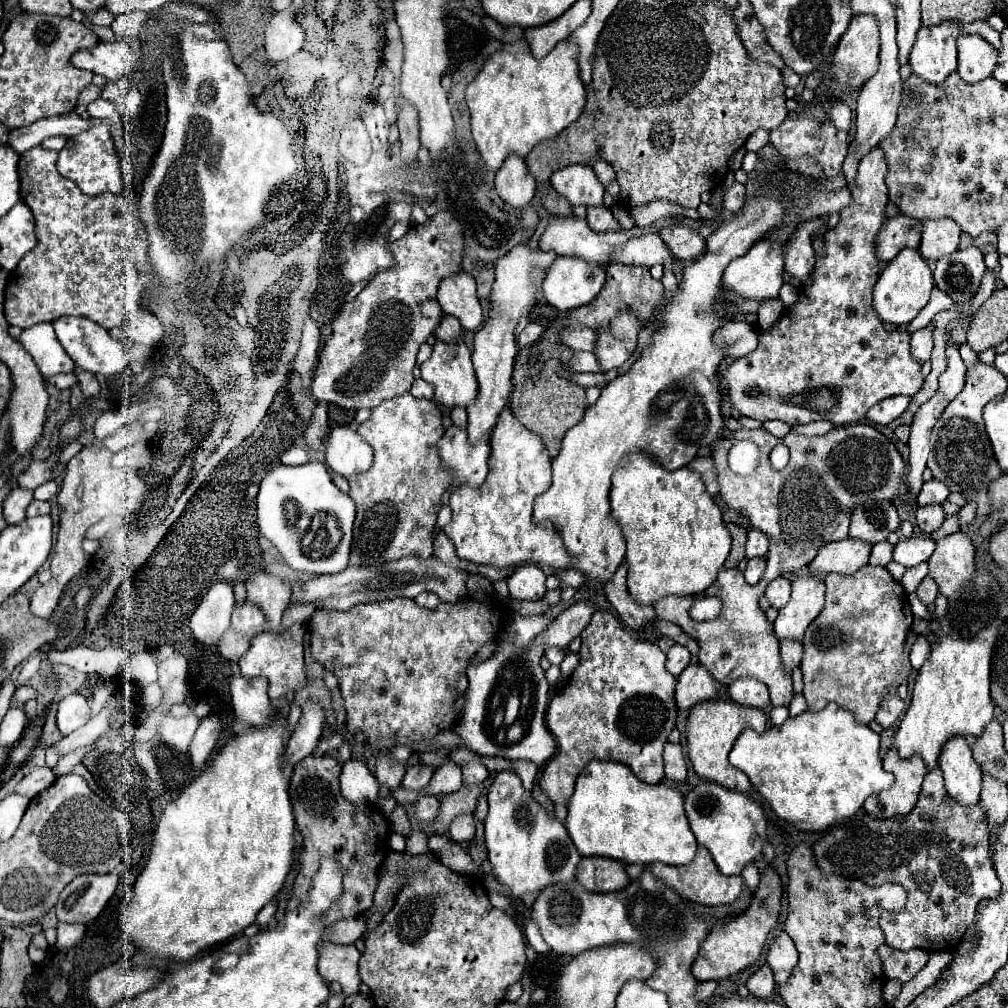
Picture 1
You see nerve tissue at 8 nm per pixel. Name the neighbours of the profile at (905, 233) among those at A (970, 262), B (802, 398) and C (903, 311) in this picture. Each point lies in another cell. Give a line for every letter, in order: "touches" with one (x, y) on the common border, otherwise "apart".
A: apart
B: touches (874, 241)
C: touches (901, 250)

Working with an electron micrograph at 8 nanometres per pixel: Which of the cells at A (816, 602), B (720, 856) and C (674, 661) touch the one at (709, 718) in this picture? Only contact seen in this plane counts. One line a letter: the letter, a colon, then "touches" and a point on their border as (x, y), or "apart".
A: apart
B: touches (724, 787)
C: apart

